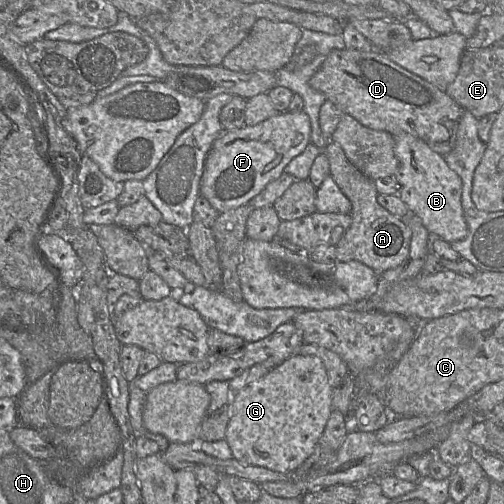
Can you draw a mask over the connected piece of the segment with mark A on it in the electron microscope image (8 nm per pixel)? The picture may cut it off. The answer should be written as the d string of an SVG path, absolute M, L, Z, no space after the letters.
M329 140L323 149L329 161L330 176L351 202L352 222L335 245L336 259L339 261L356 260L382 273L404 263L410 250L411 231L406 218L391 214L377 201L378 191L375 181L359 171L346 157L343 149Z

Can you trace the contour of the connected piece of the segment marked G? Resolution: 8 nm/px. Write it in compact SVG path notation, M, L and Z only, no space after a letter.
M296 353L264 377L232 393L226 430L233 458L247 466L293 472L313 453L333 410L333 390L322 359Z

